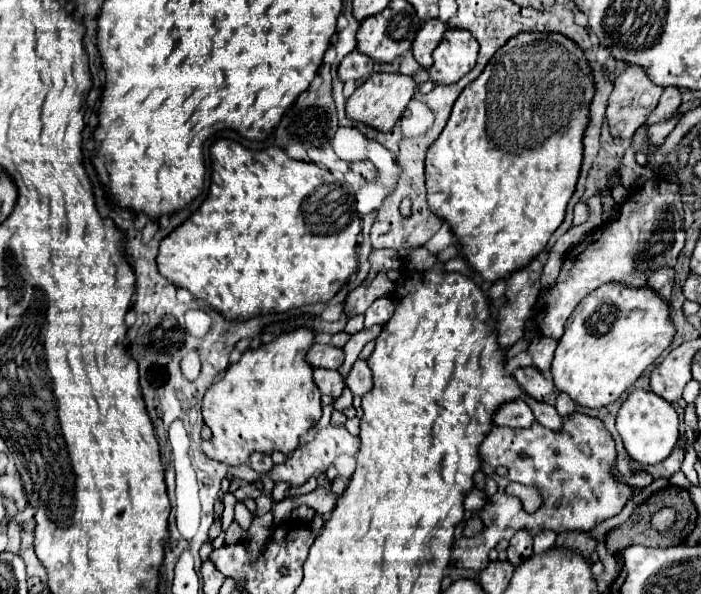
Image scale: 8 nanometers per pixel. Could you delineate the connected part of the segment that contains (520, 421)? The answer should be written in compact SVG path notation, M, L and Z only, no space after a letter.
M511 400L501 404L495 414L493 414L493 424L495 426L509 426L509 428L519 428L519 426L531 426L535 422L535 416L531 408L523 400Z

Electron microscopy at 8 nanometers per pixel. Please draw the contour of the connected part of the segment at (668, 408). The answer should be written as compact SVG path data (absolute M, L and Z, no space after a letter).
M637 388L627 396L627 400L621 404L617 412L617 432L621 434L631 460L641 464L659 464L671 454L671 450L677 444L679 418L669 402L661 400L651 390Z

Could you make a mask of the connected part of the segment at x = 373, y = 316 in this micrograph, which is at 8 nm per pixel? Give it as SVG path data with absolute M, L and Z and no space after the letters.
M379 298L365 312L364 327L369 328L373 324L385 324L392 317L393 313L394 303L392 298Z

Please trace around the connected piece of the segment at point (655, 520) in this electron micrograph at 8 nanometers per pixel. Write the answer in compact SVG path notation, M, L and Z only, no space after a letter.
M663 508L661 512L656 512L651 519L651 525L657 530L666 530L670 528L676 520L676 512L673 508Z

